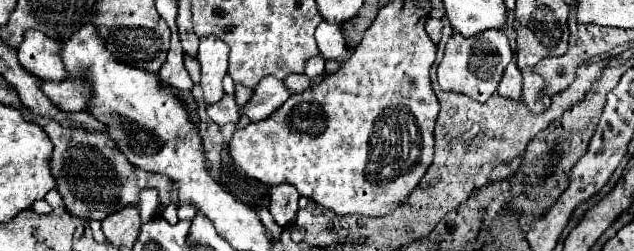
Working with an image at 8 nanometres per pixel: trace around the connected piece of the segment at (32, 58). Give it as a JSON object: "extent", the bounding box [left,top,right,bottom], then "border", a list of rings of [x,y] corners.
{"extent":[17,29,69,81],"border":[[[29,29],[17,53],[19,53],[21,67],[33,73],[35,77],[41,77],[43,81],[69,79],[69,73],[61,59],[61,43],[47,37],[45,33]]]}

